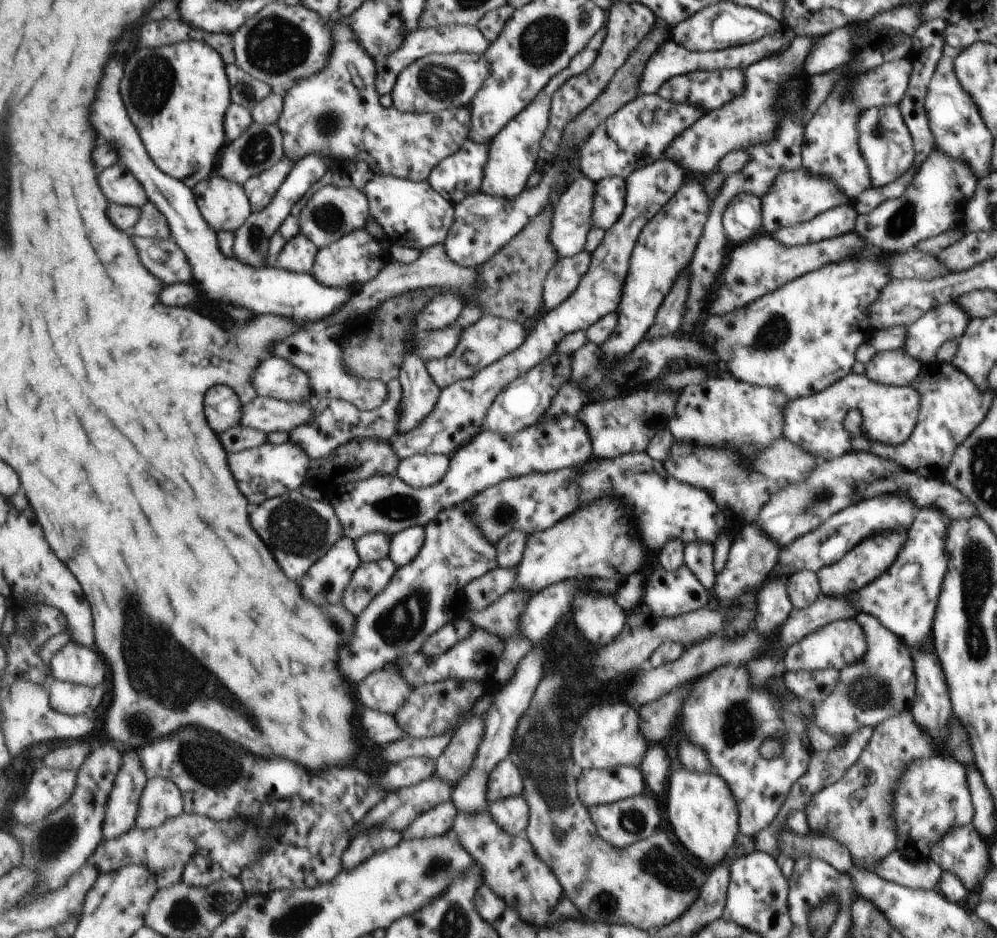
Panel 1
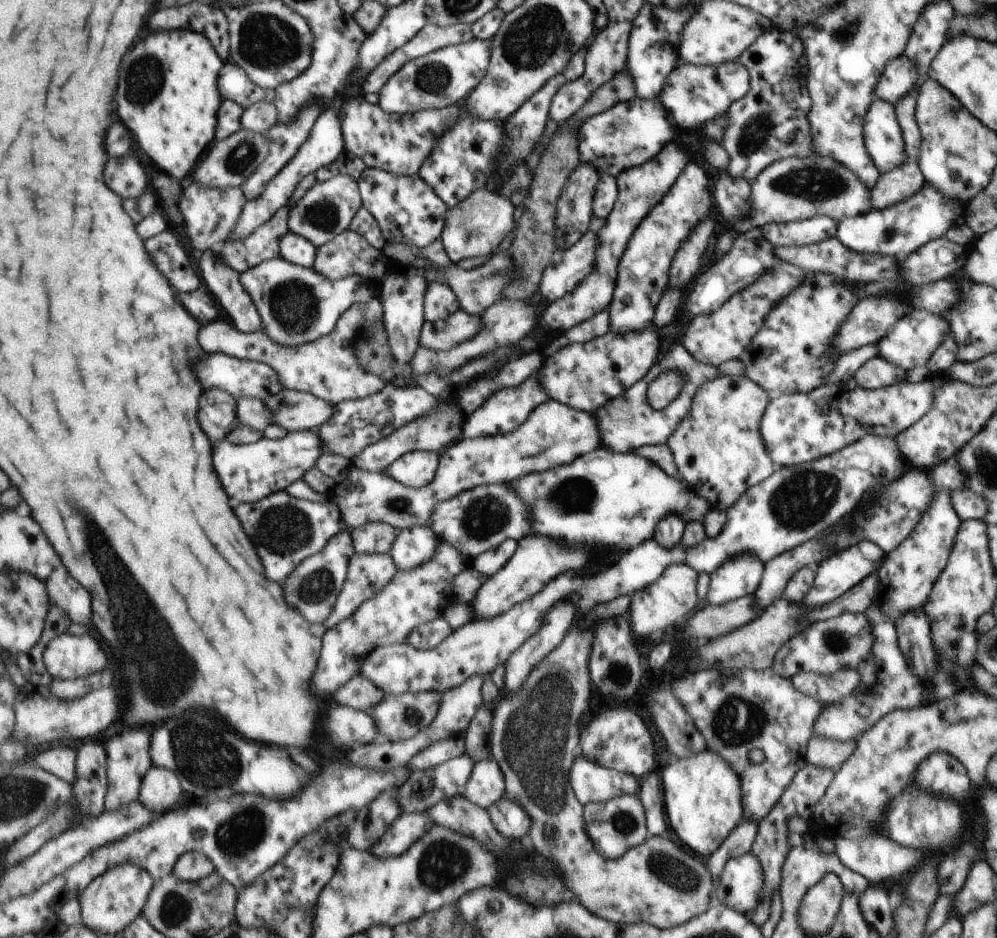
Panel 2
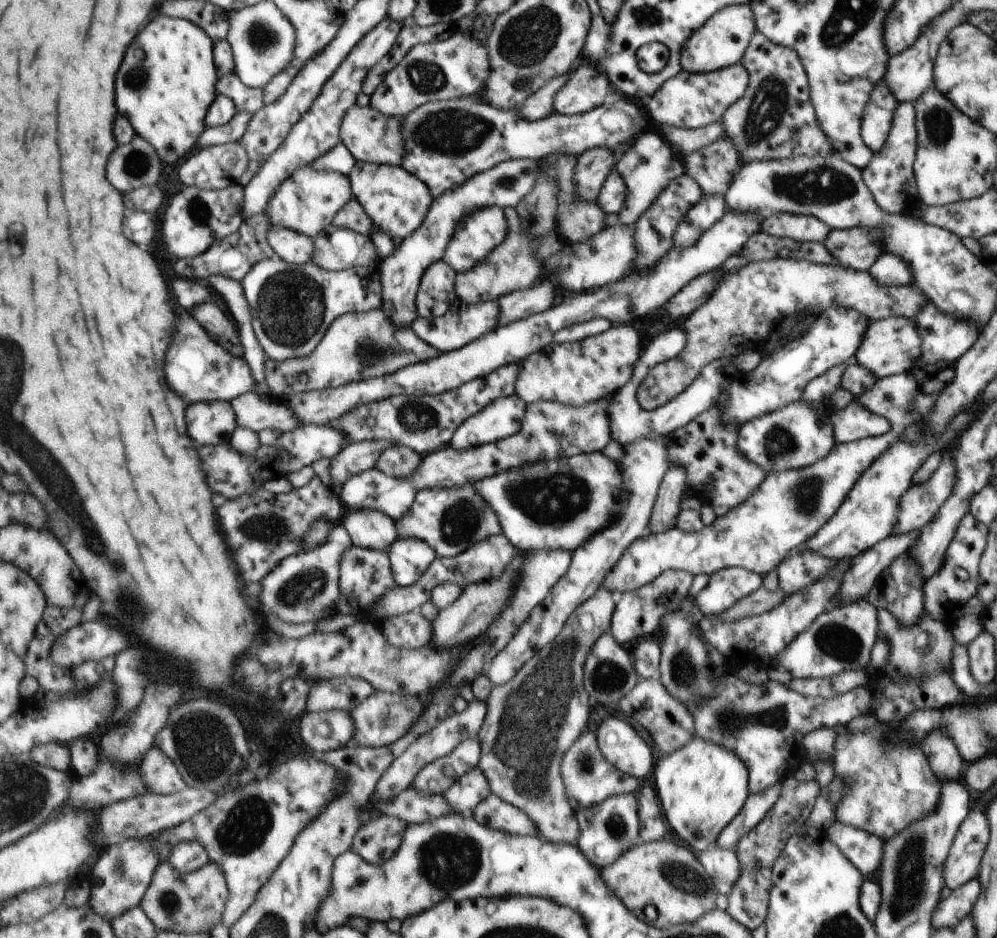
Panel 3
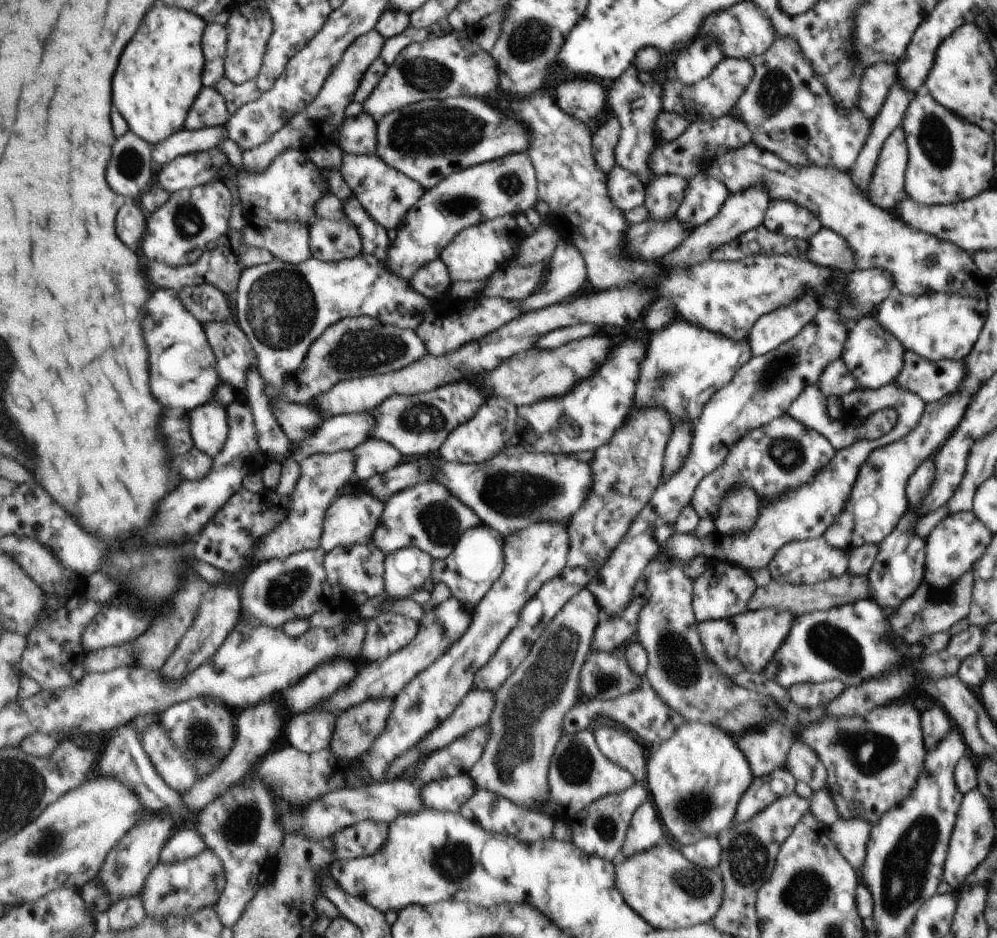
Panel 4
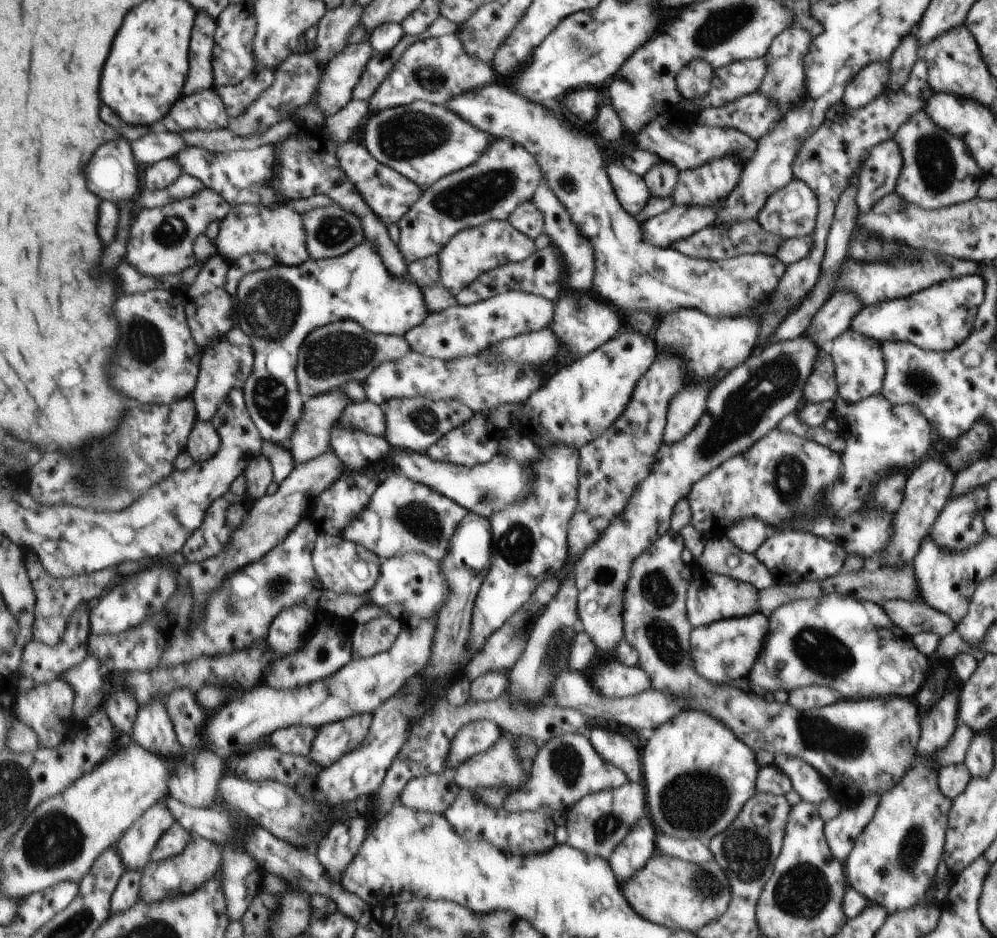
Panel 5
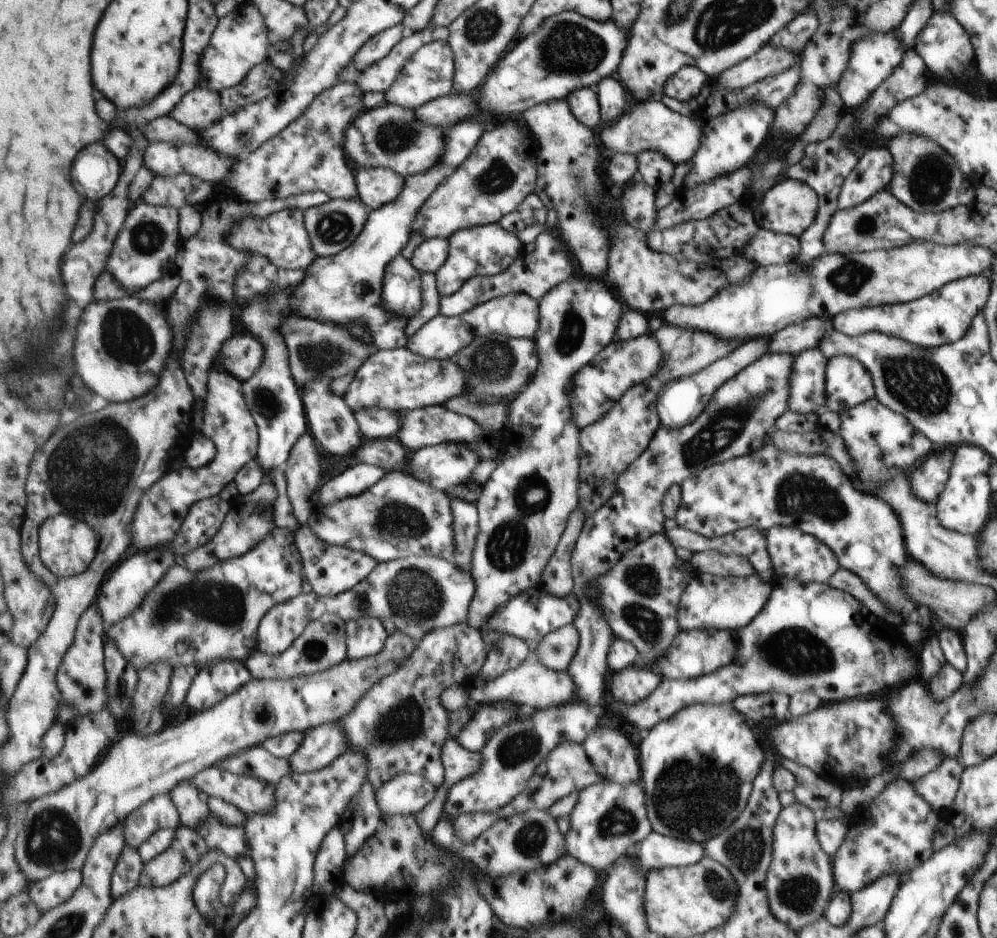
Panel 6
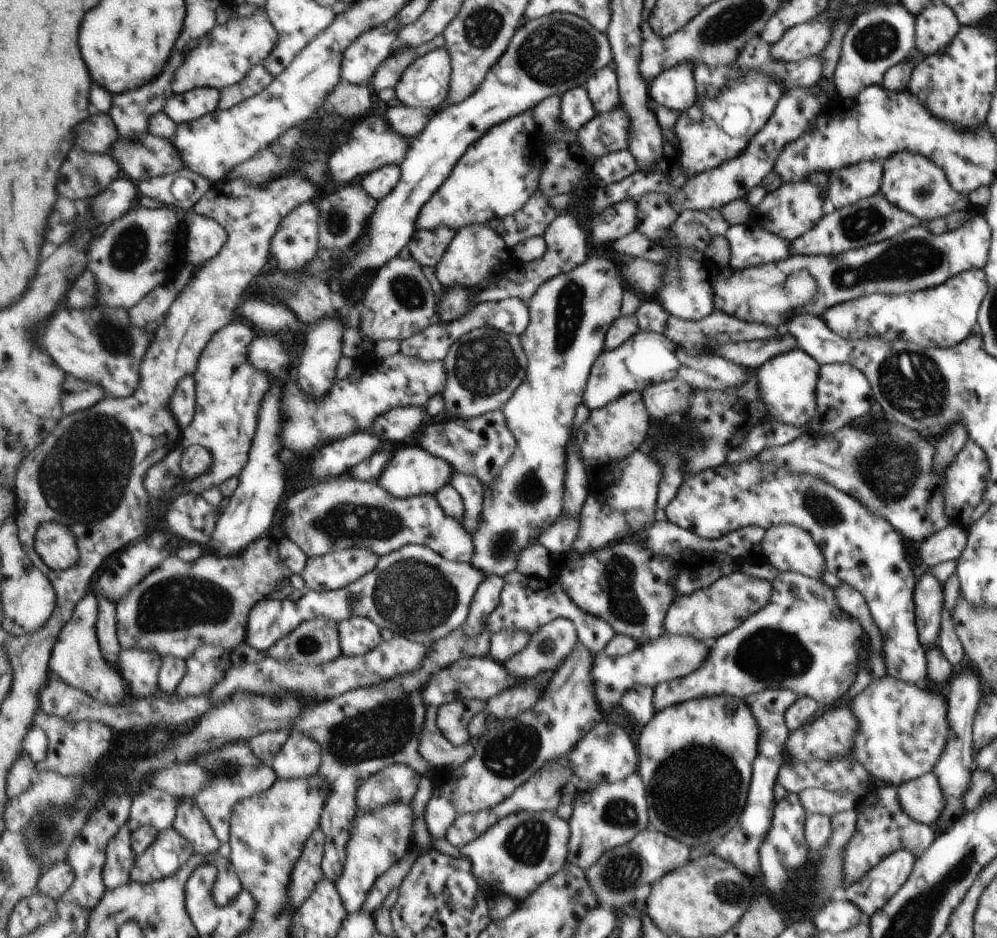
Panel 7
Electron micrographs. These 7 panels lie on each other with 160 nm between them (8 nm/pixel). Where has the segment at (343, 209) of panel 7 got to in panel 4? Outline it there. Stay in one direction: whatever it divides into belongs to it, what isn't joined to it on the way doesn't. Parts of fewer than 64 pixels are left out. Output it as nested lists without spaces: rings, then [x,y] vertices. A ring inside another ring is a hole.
[[[317,218],[310,224],[312,256],[322,261],[353,259],[364,252],[360,229],[347,219],[332,221]]]

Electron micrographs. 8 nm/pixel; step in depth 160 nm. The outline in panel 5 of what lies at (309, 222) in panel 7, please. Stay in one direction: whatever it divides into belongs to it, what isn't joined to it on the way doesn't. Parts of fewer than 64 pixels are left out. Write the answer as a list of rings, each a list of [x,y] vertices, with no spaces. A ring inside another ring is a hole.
[[[250,204],[232,207],[225,220],[221,222],[215,245],[217,252],[225,256],[229,262],[252,252],[268,254],[274,262],[290,267],[303,264],[310,258],[304,215],[287,205],[276,209]]]

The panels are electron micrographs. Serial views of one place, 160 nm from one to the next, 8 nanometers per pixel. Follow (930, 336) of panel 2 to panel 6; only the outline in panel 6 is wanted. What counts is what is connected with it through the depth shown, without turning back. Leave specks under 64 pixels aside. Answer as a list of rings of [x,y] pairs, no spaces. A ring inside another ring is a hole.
[[[845,355],[828,360],[825,371],[825,409],[839,414],[874,396],[872,376],[860,360]]]

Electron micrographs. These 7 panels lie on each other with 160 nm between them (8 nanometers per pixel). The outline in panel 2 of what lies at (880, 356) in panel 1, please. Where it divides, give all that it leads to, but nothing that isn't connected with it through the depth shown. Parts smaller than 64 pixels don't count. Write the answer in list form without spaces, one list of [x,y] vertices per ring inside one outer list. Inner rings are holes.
[[[875,355],[854,372],[853,378],[860,387],[880,389],[903,383],[906,380],[906,372],[907,370],[902,369],[899,365]]]

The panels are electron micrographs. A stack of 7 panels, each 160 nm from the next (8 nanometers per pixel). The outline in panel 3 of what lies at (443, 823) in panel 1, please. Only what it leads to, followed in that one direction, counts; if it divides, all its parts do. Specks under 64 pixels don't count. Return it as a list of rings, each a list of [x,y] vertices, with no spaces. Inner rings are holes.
[[[383,815],[360,828],[352,850],[370,866],[381,866],[396,856],[404,843],[408,822],[401,817]]]

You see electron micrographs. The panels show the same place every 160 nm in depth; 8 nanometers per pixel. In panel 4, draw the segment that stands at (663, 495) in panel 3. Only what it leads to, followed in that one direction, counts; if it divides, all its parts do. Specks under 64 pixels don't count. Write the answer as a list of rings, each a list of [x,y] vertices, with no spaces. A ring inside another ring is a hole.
[[[685,421],[672,427],[672,436],[668,440],[668,446],[664,452],[663,478],[665,481],[670,480],[671,476],[676,474],[684,464],[690,449],[692,423]]]

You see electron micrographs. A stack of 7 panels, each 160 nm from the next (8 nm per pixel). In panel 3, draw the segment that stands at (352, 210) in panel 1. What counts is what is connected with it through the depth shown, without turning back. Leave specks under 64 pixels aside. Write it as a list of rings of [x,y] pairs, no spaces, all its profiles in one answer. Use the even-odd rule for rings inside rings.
[[[305,167],[287,179],[268,207],[267,213],[274,225],[309,235],[313,240],[333,224],[336,216],[355,198],[348,175],[331,169],[315,170]]]

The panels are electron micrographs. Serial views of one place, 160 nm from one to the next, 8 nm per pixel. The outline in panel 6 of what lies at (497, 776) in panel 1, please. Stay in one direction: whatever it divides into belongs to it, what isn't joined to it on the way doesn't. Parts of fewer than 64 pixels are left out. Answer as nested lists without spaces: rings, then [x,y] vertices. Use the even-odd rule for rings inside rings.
[[[401,773],[378,790],[383,817],[419,814],[436,797],[439,790],[426,774]]]

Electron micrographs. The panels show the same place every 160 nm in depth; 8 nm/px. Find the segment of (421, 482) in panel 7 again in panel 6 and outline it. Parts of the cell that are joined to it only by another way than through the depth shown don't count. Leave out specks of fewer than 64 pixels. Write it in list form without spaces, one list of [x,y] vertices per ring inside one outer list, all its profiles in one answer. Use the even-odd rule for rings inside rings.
[[[453,441],[410,452],[408,459],[407,473],[445,492],[467,483],[471,472],[481,462],[471,445]]]

